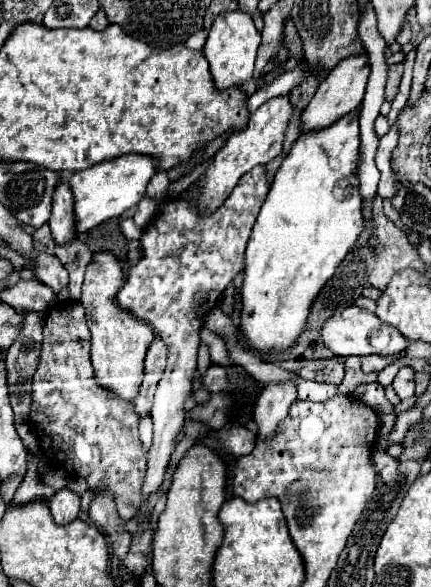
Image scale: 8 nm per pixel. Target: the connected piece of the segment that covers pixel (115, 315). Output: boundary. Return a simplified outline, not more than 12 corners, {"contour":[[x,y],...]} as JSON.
{"contour":[[98,251],[80,301],[98,383],[132,403],[154,331],[116,305],[126,277]]}

